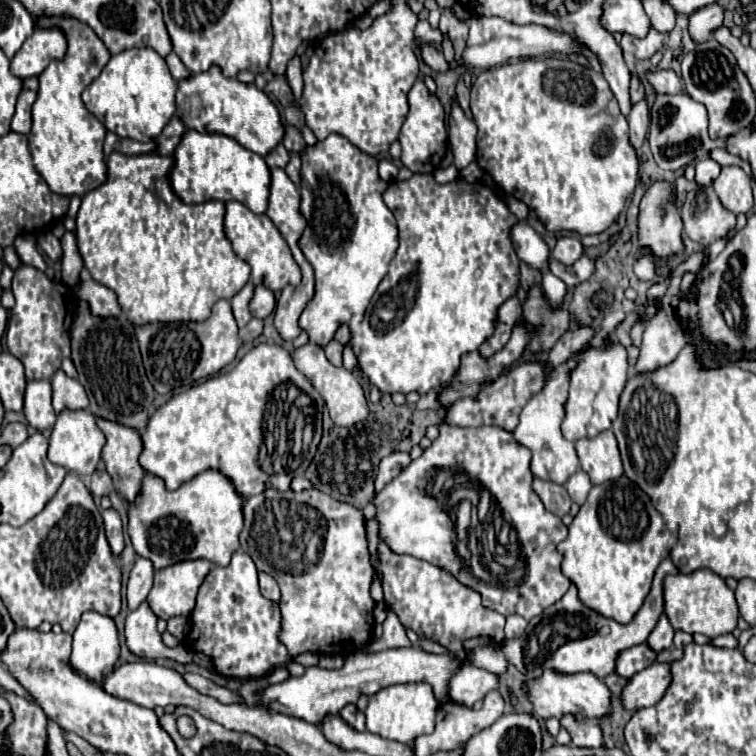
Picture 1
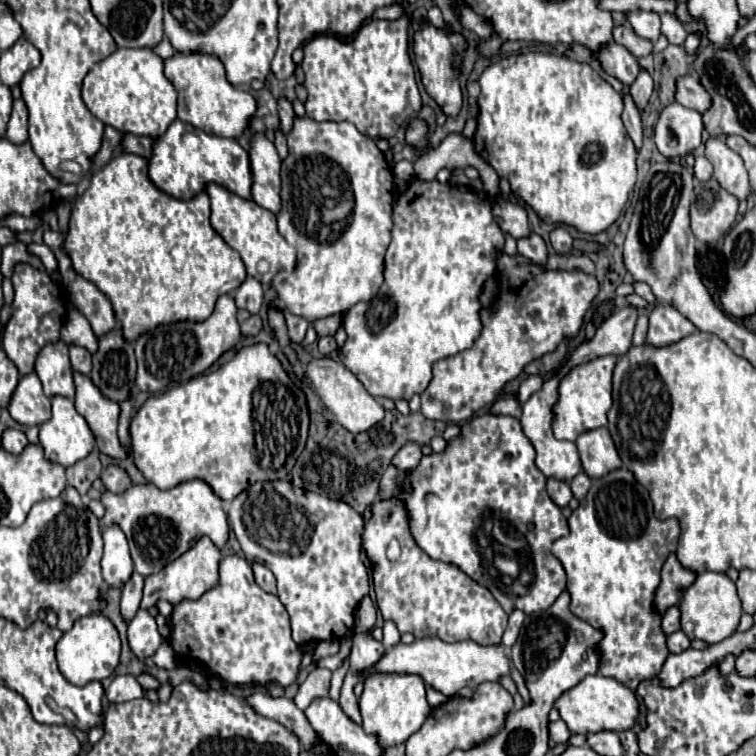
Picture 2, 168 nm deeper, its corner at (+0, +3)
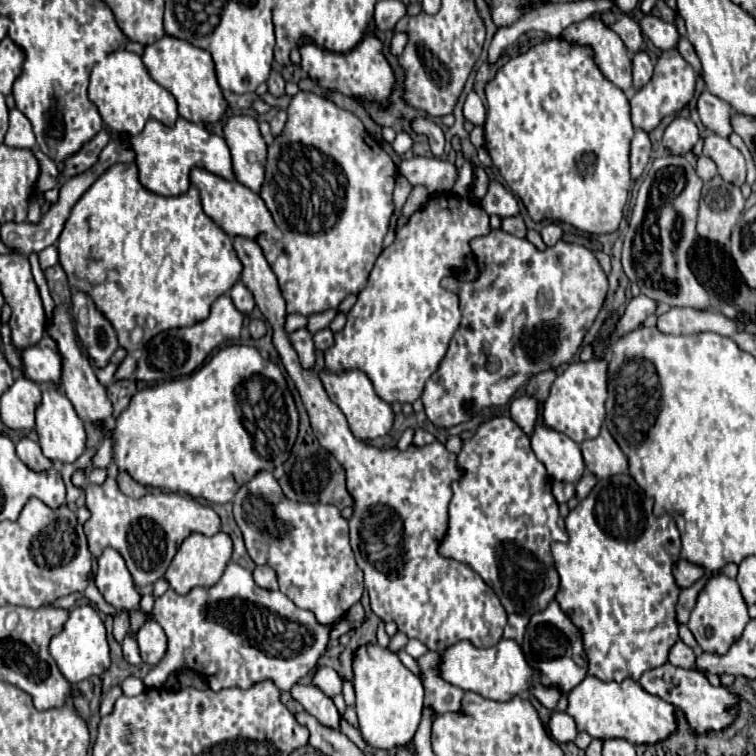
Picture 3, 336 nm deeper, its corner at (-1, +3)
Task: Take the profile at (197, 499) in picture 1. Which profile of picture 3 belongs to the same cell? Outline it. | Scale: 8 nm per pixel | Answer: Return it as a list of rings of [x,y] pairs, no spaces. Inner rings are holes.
[[[115,469],[109,471],[107,481],[103,485],[89,483],[85,495],[87,495],[87,507],[91,511],[91,517],[85,523],[91,553],[99,557],[103,549],[109,545],[117,549],[123,555],[137,587],[155,583],[165,575],[165,569],[169,567],[179,545],[183,543],[185,537],[189,537],[189,533],[199,531],[203,535],[215,535],[221,531],[219,515],[209,505],[201,505],[189,495],[147,493],[141,499],[123,495],[115,481]]]

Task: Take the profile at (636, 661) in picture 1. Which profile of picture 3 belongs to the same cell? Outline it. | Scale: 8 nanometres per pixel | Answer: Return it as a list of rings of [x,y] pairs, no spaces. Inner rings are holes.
[[[621,473],[597,481],[595,489],[591,489],[591,493],[567,515],[565,527],[569,541],[551,545],[555,567],[561,577],[561,587],[555,599],[583,633],[589,675],[603,681],[639,681],[645,671],[667,663],[669,649],[679,639],[675,621],[679,587],[671,575],[673,563],[681,553],[675,519],[671,515],[655,517],[653,501],[643,489],[639,489],[639,485],[635,485],[629,473]]]

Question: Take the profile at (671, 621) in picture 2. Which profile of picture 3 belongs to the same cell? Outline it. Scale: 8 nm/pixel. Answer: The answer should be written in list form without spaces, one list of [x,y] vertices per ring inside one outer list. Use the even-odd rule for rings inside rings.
[[[705,575],[703,579],[699,579],[697,583],[693,583],[691,587],[687,587],[687,589],[681,589],[681,595],[679,595],[679,601],[677,601],[677,607],[675,607],[679,625],[681,625],[681,623],[687,623],[687,619],[689,619],[689,613],[691,613],[691,609],[693,609],[693,605],[695,605],[695,599],[697,599],[699,591],[703,589],[703,583],[705,583],[705,579],[707,579],[707,575]]]

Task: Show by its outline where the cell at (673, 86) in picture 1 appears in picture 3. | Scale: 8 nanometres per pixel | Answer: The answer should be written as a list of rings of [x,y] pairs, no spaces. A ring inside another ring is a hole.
[[[707,89],[697,99],[697,113],[699,113],[703,125],[721,137],[729,137],[729,133],[733,131],[729,125],[731,111],[733,111],[731,105],[727,105],[723,99],[715,97]]]

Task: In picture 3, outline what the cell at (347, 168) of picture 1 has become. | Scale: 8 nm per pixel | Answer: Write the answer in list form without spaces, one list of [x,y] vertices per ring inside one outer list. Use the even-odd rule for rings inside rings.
[[[299,91],[291,99],[287,109],[287,125],[283,133],[269,145],[267,173],[261,191],[261,199],[271,211],[275,225],[283,229],[283,239],[270,243],[265,234],[256,239],[279,279],[287,313],[309,317],[333,309],[347,295],[357,295],[365,289],[367,277],[381,255],[383,237],[389,229],[395,175],[397,173],[391,157],[367,133],[357,115],[337,107],[333,101],[321,95],[307,91]]]

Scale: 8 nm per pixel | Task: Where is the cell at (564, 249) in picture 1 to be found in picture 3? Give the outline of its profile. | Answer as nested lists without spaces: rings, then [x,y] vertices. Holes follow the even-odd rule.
[[[549,223],[549,225],[545,225],[545,227],[541,229],[541,237],[543,237],[545,245],[551,247],[551,245],[555,245],[557,241],[561,241],[563,229],[561,229],[557,223]]]

